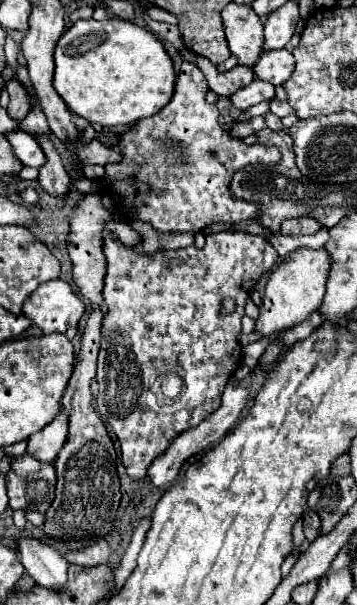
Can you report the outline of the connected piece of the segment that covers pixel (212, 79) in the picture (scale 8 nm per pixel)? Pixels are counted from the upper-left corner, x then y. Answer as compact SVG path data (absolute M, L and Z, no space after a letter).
M208 58L198 60L198 64L204 70L204 76L208 80L210 90L220 96L232 96L238 88L252 82L252 76L254 76L254 72L248 66L236 66L236 68L222 74L216 70L216 66Z

